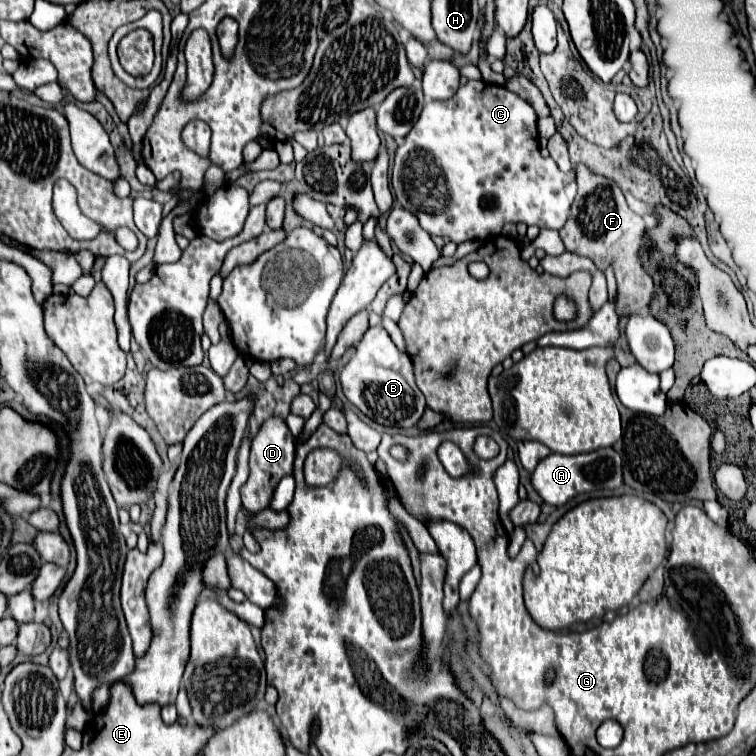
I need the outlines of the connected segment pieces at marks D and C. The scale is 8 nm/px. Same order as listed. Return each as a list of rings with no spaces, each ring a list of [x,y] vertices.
[[[270,417],[268,421],[262,423],[260,431],[252,439],[252,449],[250,449],[250,477],[246,485],[242,487],[242,505],[250,511],[256,513],[260,509],[266,509],[272,497],[274,487],[284,475],[292,473],[294,465],[294,437],[286,425],[284,419],[280,417]]]
[[[468,81],[466,85],[460,85],[454,97],[426,103],[420,119],[396,149],[392,189],[398,203],[414,213],[430,235],[448,237],[454,243],[498,237],[506,223],[560,229],[576,199],[577,184],[564,182],[564,173],[558,165],[540,155],[536,119],[534,109],[526,101],[520,101],[516,93],[484,81]]]

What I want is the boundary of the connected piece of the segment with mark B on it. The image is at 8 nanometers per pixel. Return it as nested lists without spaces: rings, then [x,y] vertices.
[[[382,325],[368,327],[360,343],[356,345],[354,357],[340,371],[340,383],[346,399],[358,407],[372,421],[386,427],[404,427],[416,425],[426,409],[424,395],[416,389],[412,363],[404,353],[398,353],[398,347],[392,343],[390,335]]]

